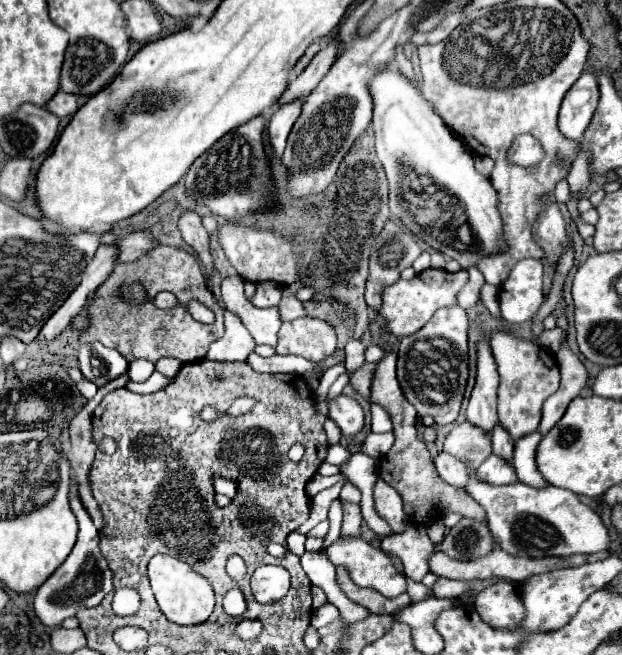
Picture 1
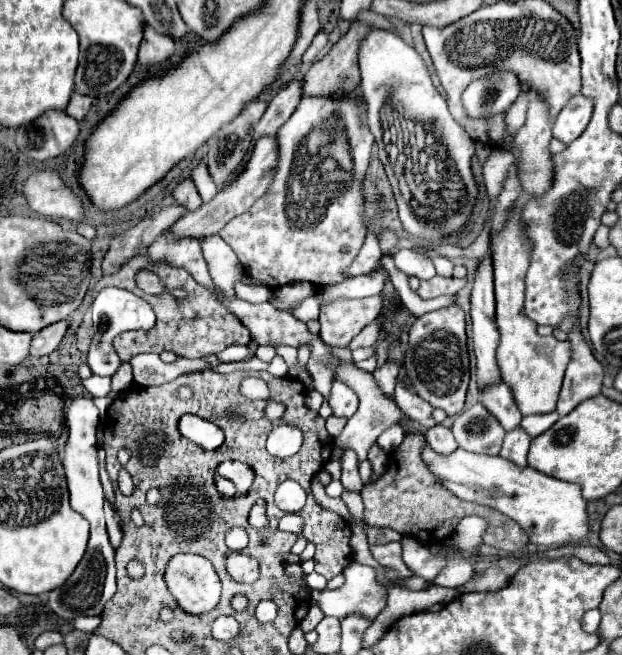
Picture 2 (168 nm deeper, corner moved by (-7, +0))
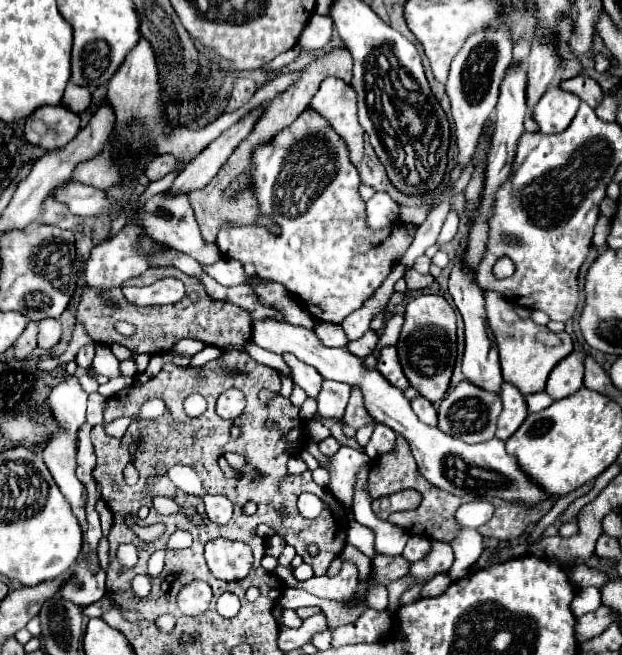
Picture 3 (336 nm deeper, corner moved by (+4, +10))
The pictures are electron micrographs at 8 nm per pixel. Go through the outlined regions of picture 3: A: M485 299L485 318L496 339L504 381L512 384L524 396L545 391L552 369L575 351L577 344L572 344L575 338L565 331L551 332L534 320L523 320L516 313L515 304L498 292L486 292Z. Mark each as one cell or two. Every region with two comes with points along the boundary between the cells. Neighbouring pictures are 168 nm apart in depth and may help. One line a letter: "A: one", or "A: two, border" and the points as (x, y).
A: one

